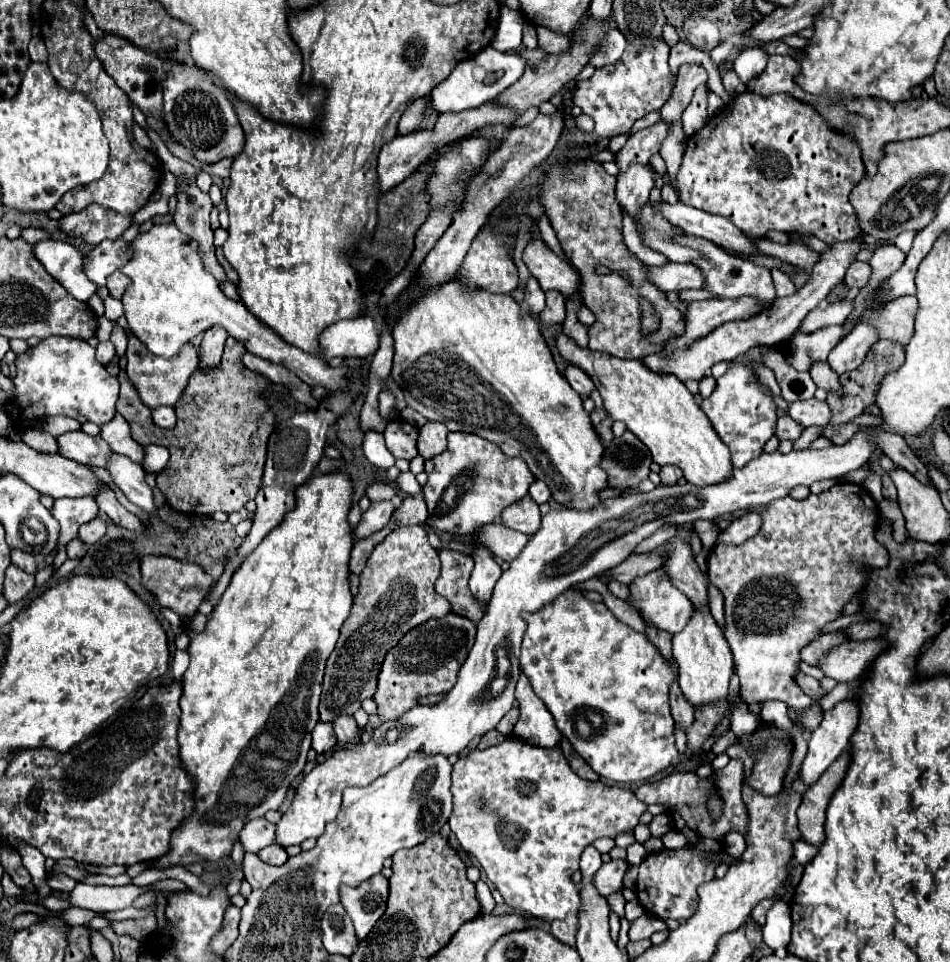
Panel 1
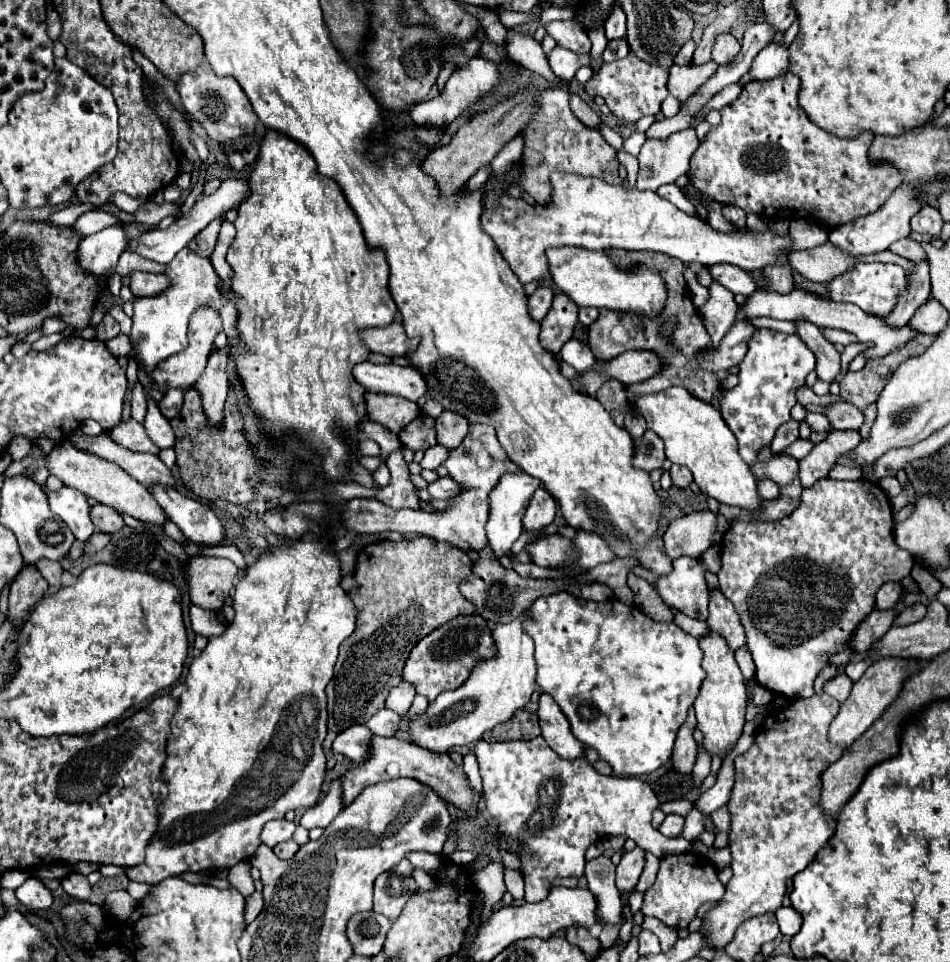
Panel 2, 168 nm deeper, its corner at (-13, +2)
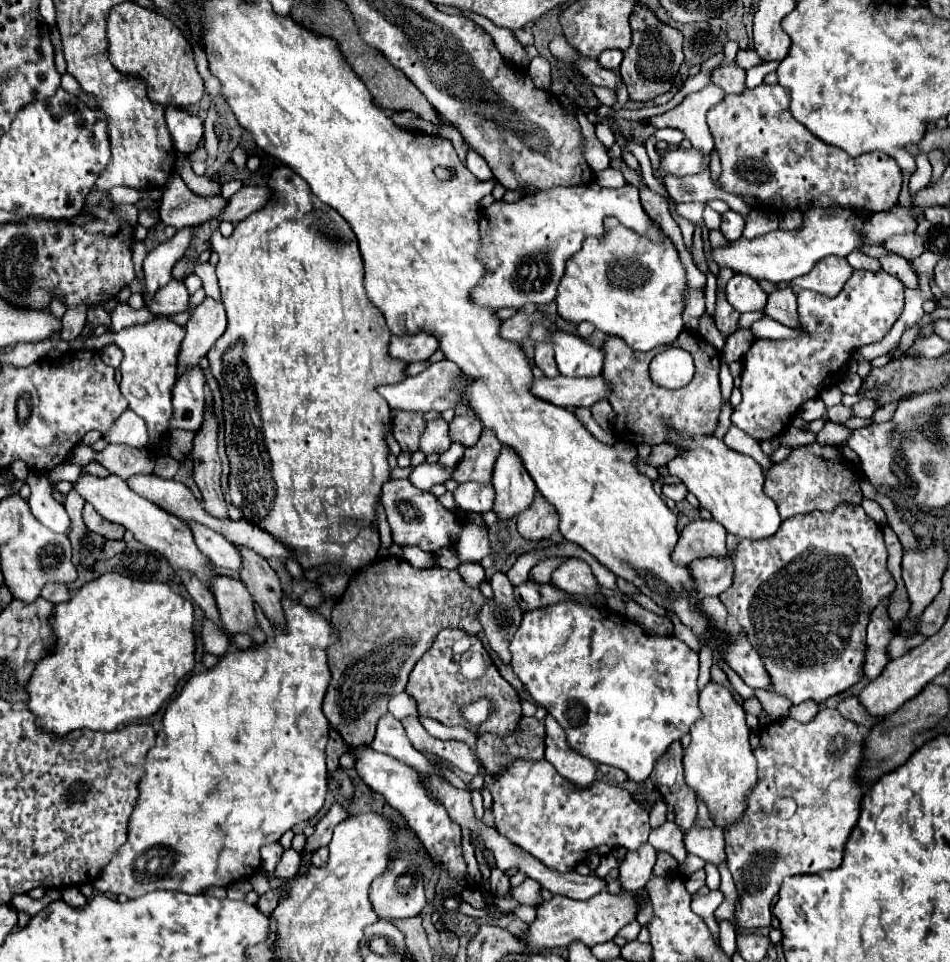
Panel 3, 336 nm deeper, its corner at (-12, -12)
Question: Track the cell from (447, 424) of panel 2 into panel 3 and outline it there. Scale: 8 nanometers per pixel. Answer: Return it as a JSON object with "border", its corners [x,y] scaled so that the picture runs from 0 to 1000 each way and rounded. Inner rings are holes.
{"border":[[[494,427],[494,429],[483,429],[477,433],[473,440],[473,454],[479,460],[485,460],[487,465],[498,465],[506,452],[508,444],[504,436]]]}

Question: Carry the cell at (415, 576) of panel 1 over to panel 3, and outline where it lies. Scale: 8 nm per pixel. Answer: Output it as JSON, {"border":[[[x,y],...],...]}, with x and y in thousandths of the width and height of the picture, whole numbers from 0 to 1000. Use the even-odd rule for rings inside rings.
{"border":[[[416,577],[395,581],[372,598],[348,637],[359,664],[346,673],[351,706],[340,727],[346,754],[367,777],[393,770],[397,749],[407,741],[409,727],[426,718],[433,693],[452,677],[462,656],[471,652],[487,654],[494,660],[506,656],[502,637],[508,627],[506,614],[492,610],[481,591],[439,591]]]}

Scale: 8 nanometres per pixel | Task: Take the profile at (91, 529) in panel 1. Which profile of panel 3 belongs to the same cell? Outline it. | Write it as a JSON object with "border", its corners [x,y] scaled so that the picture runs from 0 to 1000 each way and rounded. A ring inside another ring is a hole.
{"border":[[[89,523],[89,527],[87,527],[87,542],[94,552],[98,552],[111,560],[129,560],[129,548],[108,540],[94,523]]]}

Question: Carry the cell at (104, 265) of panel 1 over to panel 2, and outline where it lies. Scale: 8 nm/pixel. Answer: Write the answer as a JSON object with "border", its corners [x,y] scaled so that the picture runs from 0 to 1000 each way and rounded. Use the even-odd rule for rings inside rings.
{"border":[[[238,186],[238,188],[234,188],[234,192],[232,192],[232,196],[229,196],[227,201],[208,207],[208,209],[204,211],[204,215],[202,215],[196,223],[192,223],[189,228],[185,228],[177,238],[166,238],[166,236],[164,236],[164,238],[158,238],[158,240],[149,242],[147,248],[137,251],[137,259],[143,261],[143,263],[147,263],[147,265],[154,267],[154,269],[160,269],[160,271],[164,271],[164,273],[175,275],[175,273],[179,273],[179,271],[185,267],[185,263],[187,263],[189,259],[194,259],[221,230],[225,230],[225,228],[234,226],[238,219],[251,215],[251,213],[255,211],[255,207],[259,207],[261,201],[263,201],[261,188],[257,188],[257,186]]]}

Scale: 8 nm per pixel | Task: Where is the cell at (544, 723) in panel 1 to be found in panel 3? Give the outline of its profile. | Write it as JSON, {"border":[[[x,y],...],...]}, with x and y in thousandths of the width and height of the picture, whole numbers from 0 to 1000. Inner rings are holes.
{"border":[[[580,743],[574,745],[574,789],[586,799],[588,806],[605,814],[607,818],[620,818],[626,812],[628,797],[622,789],[605,783],[595,768],[595,760],[584,752]]]}

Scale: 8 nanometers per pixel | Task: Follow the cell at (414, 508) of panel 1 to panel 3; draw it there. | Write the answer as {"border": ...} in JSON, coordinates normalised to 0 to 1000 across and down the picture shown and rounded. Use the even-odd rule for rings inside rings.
{"border":[[[485,502],[477,517],[483,529],[492,533],[511,533],[519,525],[519,506],[506,502]]]}

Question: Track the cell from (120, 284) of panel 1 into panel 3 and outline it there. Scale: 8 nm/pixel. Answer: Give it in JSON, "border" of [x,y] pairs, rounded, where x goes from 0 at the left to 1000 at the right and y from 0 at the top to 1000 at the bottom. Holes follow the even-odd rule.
{"border":[[[180,290],[174,298],[163,302],[161,307],[151,307],[153,319],[161,327],[184,327],[193,325],[199,319],[199,305],[193,292]]]}

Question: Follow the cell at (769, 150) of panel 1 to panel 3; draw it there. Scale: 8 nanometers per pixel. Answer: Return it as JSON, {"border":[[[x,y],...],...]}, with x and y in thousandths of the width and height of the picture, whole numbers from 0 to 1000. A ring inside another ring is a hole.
{"border":[[[801,86],[780,99],[765,99],[744,117],[744,128],[759,163],[759,196],[793,207],[799,213],[824,213],[831,219],[856,215],[894,215],[906,221],[923,221],[946,209],[951,194],[942,165],[927,159],[894,163],[883,153],[856,142],[831,115],[831,95],[822,88]]]}

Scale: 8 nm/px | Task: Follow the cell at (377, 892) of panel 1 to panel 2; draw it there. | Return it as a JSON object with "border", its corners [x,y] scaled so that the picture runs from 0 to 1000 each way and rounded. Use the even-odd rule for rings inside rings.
{"border":[[[423,893],[415,903],[402,907],[394,918],[394,947],[411,953],[413,957],[425,945],[425,939],[440,926],[440,920],[434,912],[434,897]]]}

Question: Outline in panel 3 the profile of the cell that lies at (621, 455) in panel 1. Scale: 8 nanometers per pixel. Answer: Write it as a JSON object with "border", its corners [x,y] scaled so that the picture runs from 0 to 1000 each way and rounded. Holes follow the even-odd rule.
{"border":[[[696,460],[696,463],[689,463],[681,475],[681,483],[694,488],[698,483],[702,483],[711,473],[713,473],[713,465],[711,463],[704,463],[704,460]]]}

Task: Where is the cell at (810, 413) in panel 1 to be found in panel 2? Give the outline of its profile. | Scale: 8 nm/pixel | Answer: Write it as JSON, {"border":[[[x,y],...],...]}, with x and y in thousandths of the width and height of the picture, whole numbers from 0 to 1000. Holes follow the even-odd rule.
{"border":[[[880,419],[872,421],[869,433],[876,440],[876,446],[905,446],[909,442],[909,429],[897,419]]]}

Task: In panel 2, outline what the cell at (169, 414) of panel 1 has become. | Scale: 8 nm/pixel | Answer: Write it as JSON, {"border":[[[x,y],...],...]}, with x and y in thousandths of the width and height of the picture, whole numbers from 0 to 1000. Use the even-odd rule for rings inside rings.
{"border":[[[177,404],[177,409],[173,409],[173,415],[166,419],[173,433],[181,436],[189,429],[192,419],[194,419],[194,409],[196,404]]]}

